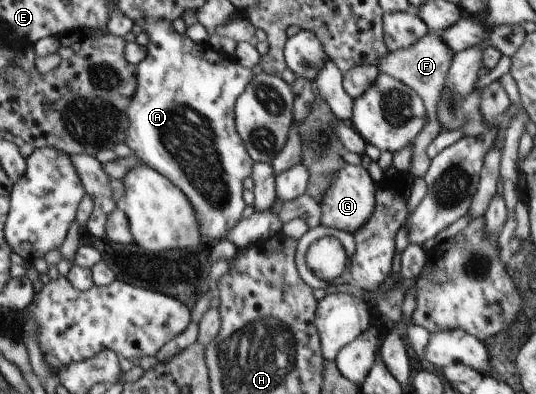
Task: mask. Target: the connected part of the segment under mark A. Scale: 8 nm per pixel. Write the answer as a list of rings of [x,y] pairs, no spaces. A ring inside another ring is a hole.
[[[143,19],[140,25],[149,42],[145,59],[135,65],[137,89],[125,109],[129,117],[125,145],[142,164],[155,169],[183,191],[197,215],[199,235],[206,244],[212,245],[227,237],[227,233],[241,221],[246,207],[243,180],[251,176],[254,162],[235,129],[234,110],[235,101],[254,74],[251,68],[240,65],[234,57],[214,51],[207,42],[197,44],[186,34],[177,33],[171,21]]]

